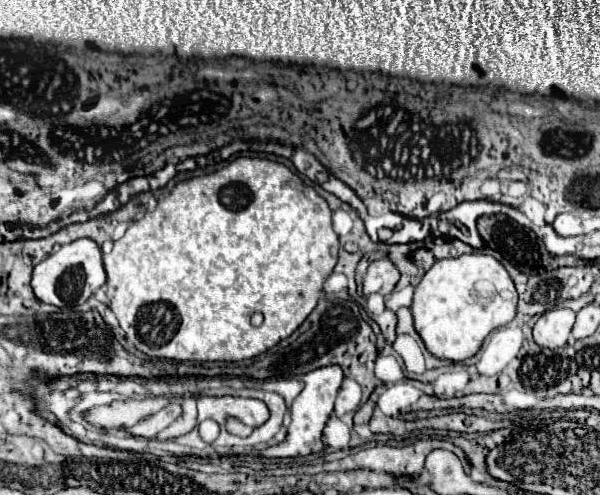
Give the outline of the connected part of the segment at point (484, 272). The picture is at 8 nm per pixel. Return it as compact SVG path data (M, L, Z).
M479 252L437 260L425 272L421 282L417 284L413 304L411 304L411 312L415 318L415 330L423 338L425 348L433 356L449 360L449 362L459 362L459 360L471 358L481 348L483 340L487 338L487 334L491 330L495 330L515 318L515 310L517 310L517 290L513 286L509 272L497 258L493 258L489 254L479 254Z

